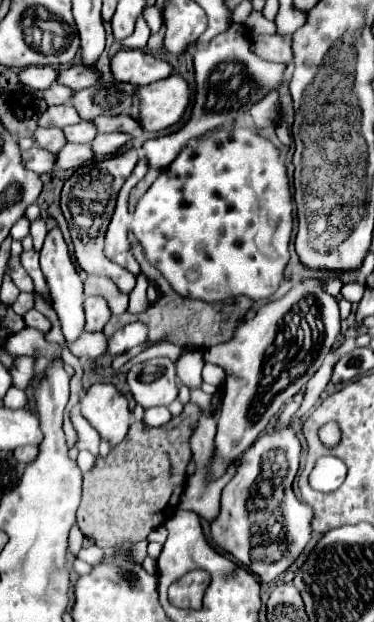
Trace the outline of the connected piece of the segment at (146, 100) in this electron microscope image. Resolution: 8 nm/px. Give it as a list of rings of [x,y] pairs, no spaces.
[[[171,75],[147,87],[139,87],[139,121],[143,129],[157,133],[179,123],[189,105],[189,97],[191,89],[179,75]]]

